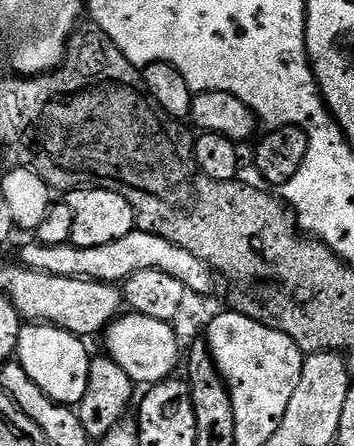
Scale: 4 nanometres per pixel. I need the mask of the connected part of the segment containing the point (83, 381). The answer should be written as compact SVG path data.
M46 321L27 325L19 333L19 350L17 362L23 367L25 373L31 371L29 378L48 396L61 405L79 405L89 395L91 386L91 364L93 356L87 352L82 338L74 331L68 331L54 323Z

